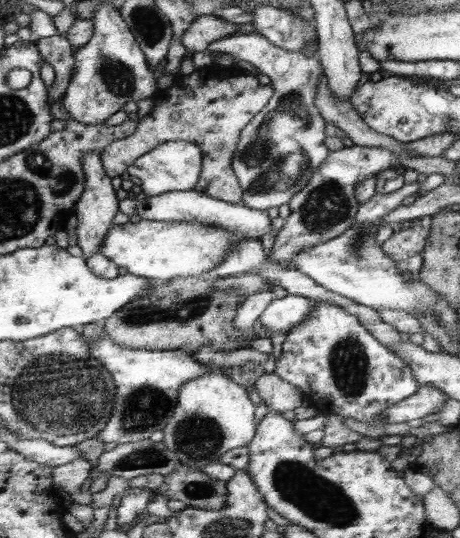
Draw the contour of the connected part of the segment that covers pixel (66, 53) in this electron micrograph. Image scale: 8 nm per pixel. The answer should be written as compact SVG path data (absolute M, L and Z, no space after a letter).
M60 32L49 38L42 38L34 44L40 56L44 56L46 63L52 65L55 70L55 81L48 94L48 100L53 104L63 98L73 77L75 67L74 58L72 58L73 47Z

